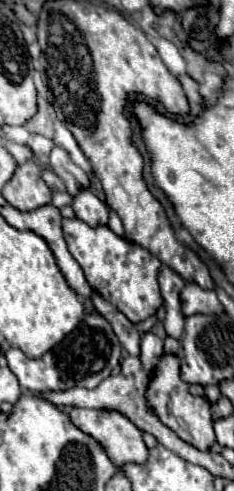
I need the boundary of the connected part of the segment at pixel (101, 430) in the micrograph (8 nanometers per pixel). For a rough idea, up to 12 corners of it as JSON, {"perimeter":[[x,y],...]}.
{"perimeter":[[72,408],[70,420],[120,466],[144,464],[142,430],[118,410]]}

